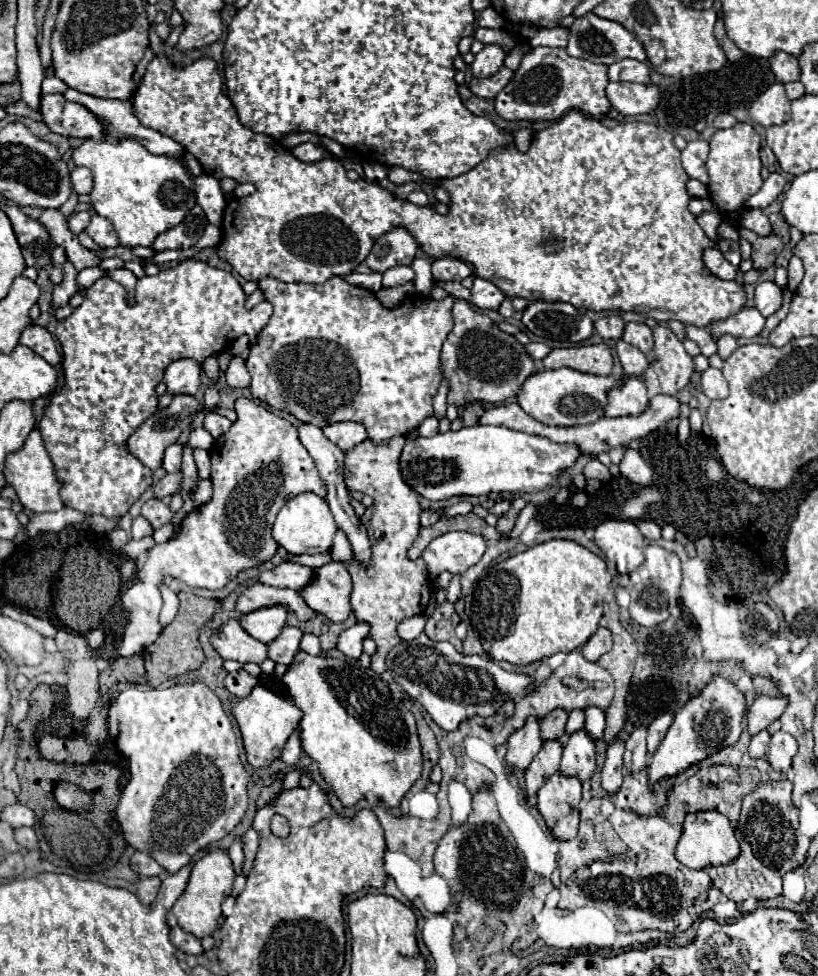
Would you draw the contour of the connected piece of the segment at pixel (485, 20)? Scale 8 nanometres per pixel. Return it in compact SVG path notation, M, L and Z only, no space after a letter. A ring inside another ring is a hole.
M491 6L485 8L481 14L479 14L479 26L483 28L503 28L505 26L505 20L501 14L497 14Z

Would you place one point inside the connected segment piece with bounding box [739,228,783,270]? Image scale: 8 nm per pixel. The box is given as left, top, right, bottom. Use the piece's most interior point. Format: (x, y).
(765, 250)

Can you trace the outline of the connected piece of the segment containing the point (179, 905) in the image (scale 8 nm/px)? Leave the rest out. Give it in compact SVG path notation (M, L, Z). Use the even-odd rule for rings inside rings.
M211 850L201 860L193 862L187 888L171 908L173 914L177 916L179 926L197 938L211 936L219 926L221 904L231 894L233 880L235 880L235 872L233 872L233 866L231 866L227 852L223 852L223 850Z

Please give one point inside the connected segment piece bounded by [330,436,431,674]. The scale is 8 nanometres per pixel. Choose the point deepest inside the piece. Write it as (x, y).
(391, 588)

